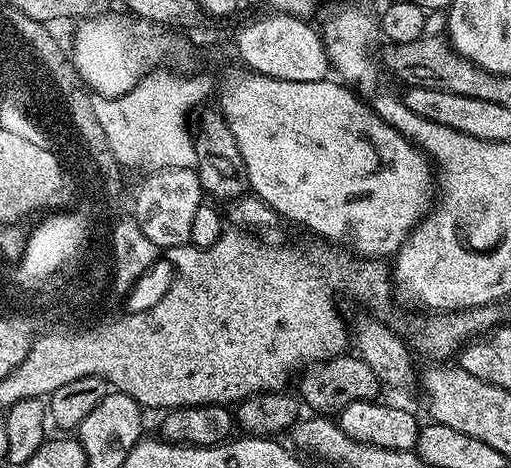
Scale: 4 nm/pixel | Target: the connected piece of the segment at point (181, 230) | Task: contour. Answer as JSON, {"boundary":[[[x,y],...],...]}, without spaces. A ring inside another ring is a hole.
{"boundary":[[[169,168],[154,170],[140,186],[136,194],[135,216],[141,232],[160,248],[186,246],[191,241],[189,232],[197,208],[204,205],[205,195],[199,173],[193,168]]]}

